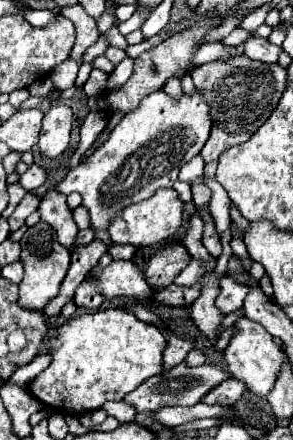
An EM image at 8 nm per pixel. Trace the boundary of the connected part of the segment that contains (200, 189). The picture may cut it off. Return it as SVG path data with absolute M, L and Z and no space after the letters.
M204 183L195 184L191 189L193 192L193 203L197 208L209 206L212 192Z

